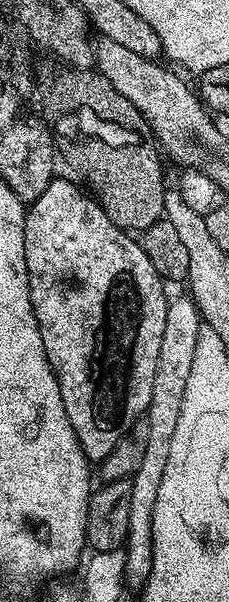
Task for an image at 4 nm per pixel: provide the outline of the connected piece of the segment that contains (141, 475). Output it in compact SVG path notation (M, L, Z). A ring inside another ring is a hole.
M189 294L179 299L171 298L166 304L164 337L160 341L160 357L156 365L156 381L152 381L152 397L144 421L148 425L148 441L144 449L144 461L130 479L132 485L132 509L128 513L128 533L124 544L126 571L130 575L145 576L152 565L152 509L156 505L156 493L160 493L160 481L164 481L164 465L168 465L168 452L172 449L172 433L180 421L180 405L184 401L184 385L188 385L188 373L192 371L192 357L196 353L196 341L204 320Z

